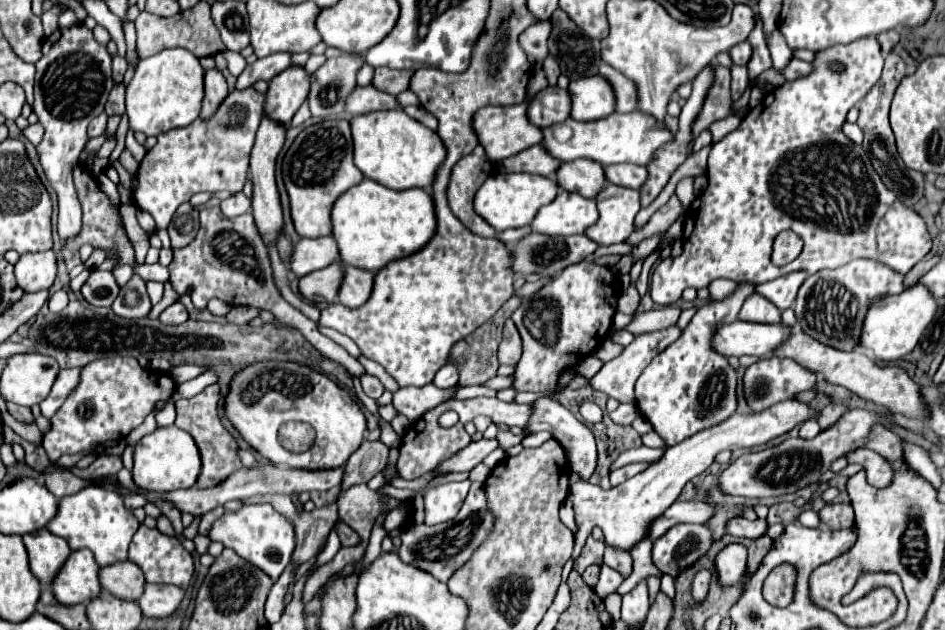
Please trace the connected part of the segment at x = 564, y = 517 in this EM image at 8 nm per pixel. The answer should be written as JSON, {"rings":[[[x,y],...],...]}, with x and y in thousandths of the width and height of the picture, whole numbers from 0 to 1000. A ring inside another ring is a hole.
{"rings":[[[600,792],[596,802],[594,802],[594,827],[608,846],[608,827],[606,827],[606,808],[604,808],[604,795]]]}

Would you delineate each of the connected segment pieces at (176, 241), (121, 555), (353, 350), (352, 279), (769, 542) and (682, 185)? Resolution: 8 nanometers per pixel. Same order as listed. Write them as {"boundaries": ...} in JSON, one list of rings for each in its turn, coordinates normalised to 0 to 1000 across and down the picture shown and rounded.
{"boundaries":[[[[200,322],[192,325],[181,351],[181,357],[177,360],[179,376],[181,376],[181,392],[196,392],[200,389],[211,363],[211,335],[206,329],[202,329]]],[[[94,770],[81,786],[75,786],[62,795],[62,811],[58,824],[50,833],[50,840],[56,849],[71,856],[77,875],[90,871],[90,868],[96,871],[101,881],[101,890],[105,890],[105,897],[111,900],[124,890],[134,890],[134,868],[139,862],[139,852],[145,843],[145,824],[139,817],[137,808],[132,808],[124,783],[115,783],[115,779],[109,779],[107,773]]],[[[337,517],[338,524],[341,530],[348,535],[357,546],[362,549],[371,565],[379,568],[382,565],[382,559],[375,541],[372,541],[369,535],[354,525],[353,522],[347,519]]],[[[363,421],[365,446],[359,459],[359,481],[367,487],[382,487],[390,478],[395,462],[397,433],[388,433],[386,427],[371,427],[371,421]]],[[[807,849],[803,856],[782,856],[782,862],[793,868],[793,903],[801,903],[803,890],[812,881],[812,875],[818,868],[818,856],[814,849]]],[[[725,281],[725,284],[721,284],[719,290],[716,290],[716,313],[719,313],[719,319],[721,319],[721,325],[723,325],[723,332],[727,332],[727,325],[735,316],[735,303],[733,303],[733,281]]]]}

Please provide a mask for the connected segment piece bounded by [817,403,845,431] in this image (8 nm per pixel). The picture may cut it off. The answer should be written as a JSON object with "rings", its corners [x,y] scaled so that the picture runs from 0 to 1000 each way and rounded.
{"rings":[[[886,640],[875,643],[875,646],[867,656],[867,662],[865,662],[865,671],[869,675],[869,684],[873,684],[875,678],[879,678],[879,675],[892,659],[892,652],[894,652],[894,643],[886,643]]]}

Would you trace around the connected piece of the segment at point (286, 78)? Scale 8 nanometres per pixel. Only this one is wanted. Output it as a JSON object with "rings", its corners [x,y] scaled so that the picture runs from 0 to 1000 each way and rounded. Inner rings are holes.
{"rings":[[[308,103],[287,125],[280,154],[280,179],[299,198],[306,198],[314,173],[325,157],[327,135],[329,119],[323,113],[323,106]]]}

